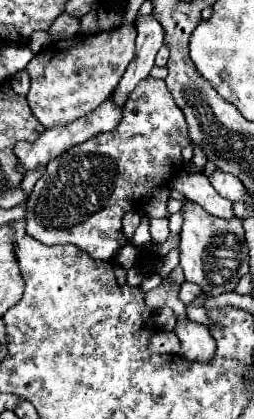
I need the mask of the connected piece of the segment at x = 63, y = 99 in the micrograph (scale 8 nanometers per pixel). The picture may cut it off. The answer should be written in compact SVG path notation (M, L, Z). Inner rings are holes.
M123 21L121 27L113 31L57 41L39 51L31 63L27 63L31 75L27 101L39 123L43 123L43 127L55 127L81 119L97 109L115 91L115 85L131 63L135 55L135 37L135 25Z

